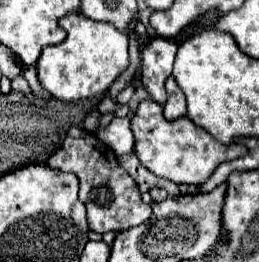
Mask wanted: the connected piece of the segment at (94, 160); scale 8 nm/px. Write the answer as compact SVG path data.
M69 128L65 142L49 156L47 164L79 176L79 198L87 206L87 222L93 232L123 232L125 228L139 226L149 220L151 208L143 204L137 182L117 164L115 152L111 152L111 148L107 148L95 134L85 132L83 128Z

